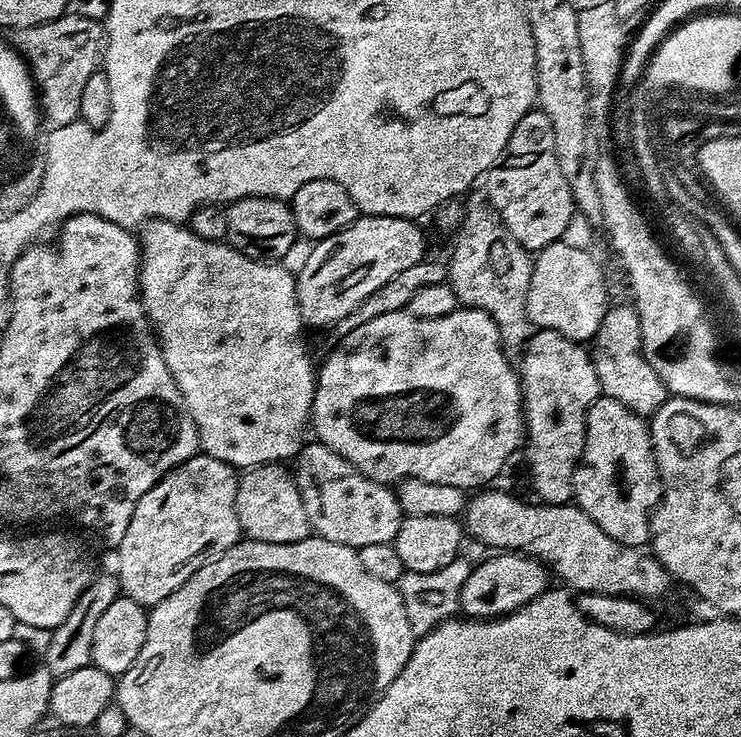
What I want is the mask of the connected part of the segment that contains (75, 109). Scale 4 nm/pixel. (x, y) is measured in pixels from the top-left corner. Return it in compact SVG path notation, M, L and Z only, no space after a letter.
M65 14L54 18L50 22L42 22L38 26L14 28L7 33L6 40L21 56L35 81L35 90L38 93L39 111L42 113L43 123L49 129L70 126L80 120L82 93L86 81L95 72L101 71L104 63L104 45L106 43L106 28L99 20L82 18L75 14Z

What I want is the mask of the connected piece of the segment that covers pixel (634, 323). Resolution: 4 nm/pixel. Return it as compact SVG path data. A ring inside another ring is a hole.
M631 303L609 307L606 318L602 318L602 326L595 334L595 344L594 359L601 393L622 402L622 406L639 416L655 416L656 411L670 399L670 393L661 369L652 365L653 357L646 351L640 316Z

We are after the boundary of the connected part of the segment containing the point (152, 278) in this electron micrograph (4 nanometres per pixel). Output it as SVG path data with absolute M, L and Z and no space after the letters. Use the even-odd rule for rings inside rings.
M150 220L139 229L140 242L140 299L144 301L144 311L152 321L154 331L163 347L168 369L174 382L194 418L200 435L200 448L203 455L213 456L222 462L231 464L237 470L259 468L262 464L279 464L299 457L306 443L304 431L309 431L312 419L312 399L316 393L317 365L312 365L312 356L308 353L308 344L304 341L306 320L300 310L296 297L296 276L288 273L283 263L255 260L227 242L198 238L192 229L175 220Z

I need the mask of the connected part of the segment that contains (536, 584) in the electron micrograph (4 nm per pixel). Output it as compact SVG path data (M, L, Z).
M497 551L495 554L488 554L480 565L473 567L466 578L466 586L462 586L460 595L460 612L465 617L474 620L494 620L498 616L509 616L511 612L517 612L522 606L534 602L543 592L549 591L550 573L539 560L518 552Z

